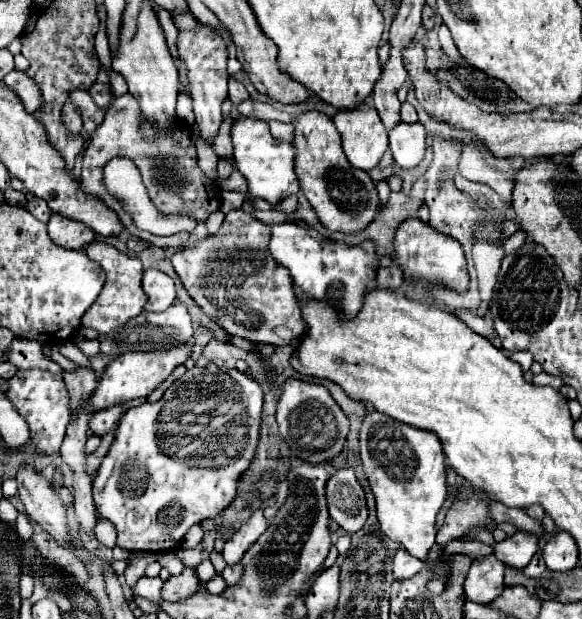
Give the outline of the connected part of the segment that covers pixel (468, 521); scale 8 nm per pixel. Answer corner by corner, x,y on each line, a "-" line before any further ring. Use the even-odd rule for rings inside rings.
477,492
477,498
461,498
453,502
449,508
445,522
437,534
437,544
445,546
451,540
461,540
463,536
475,532
477,528
487,528
489,532
495,530
497,522
489,520
489,506
485,506
485,496

